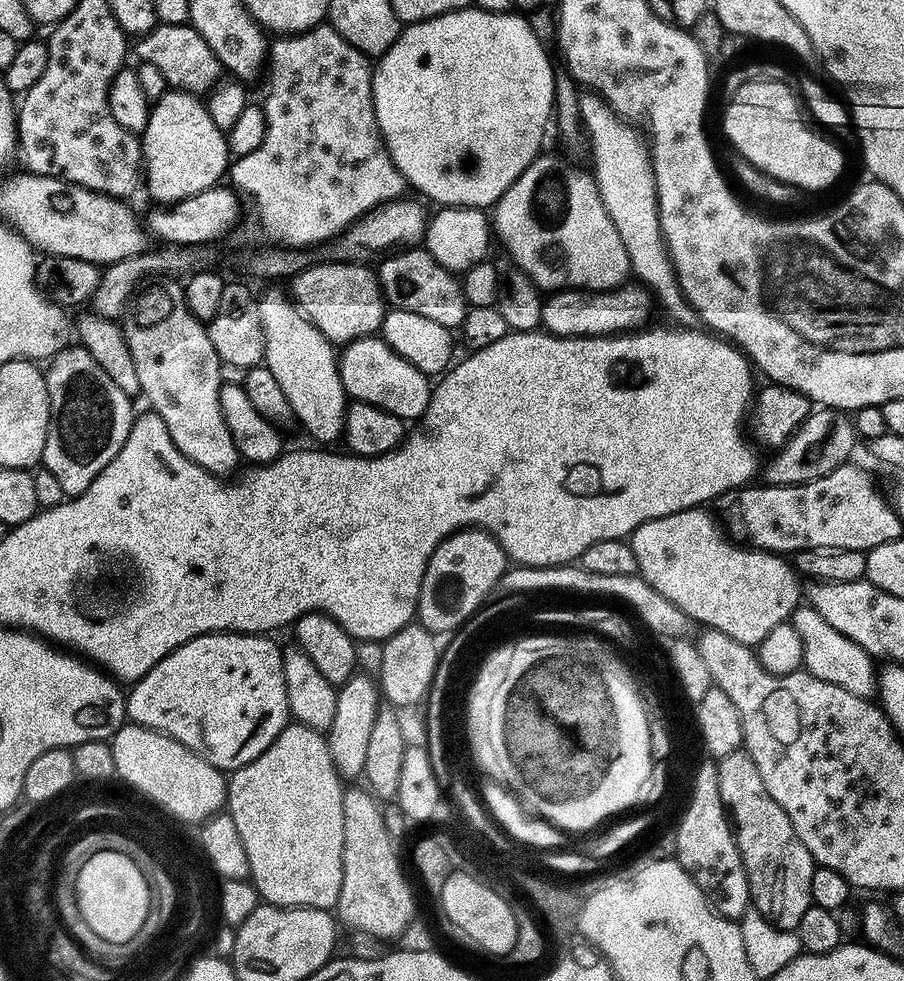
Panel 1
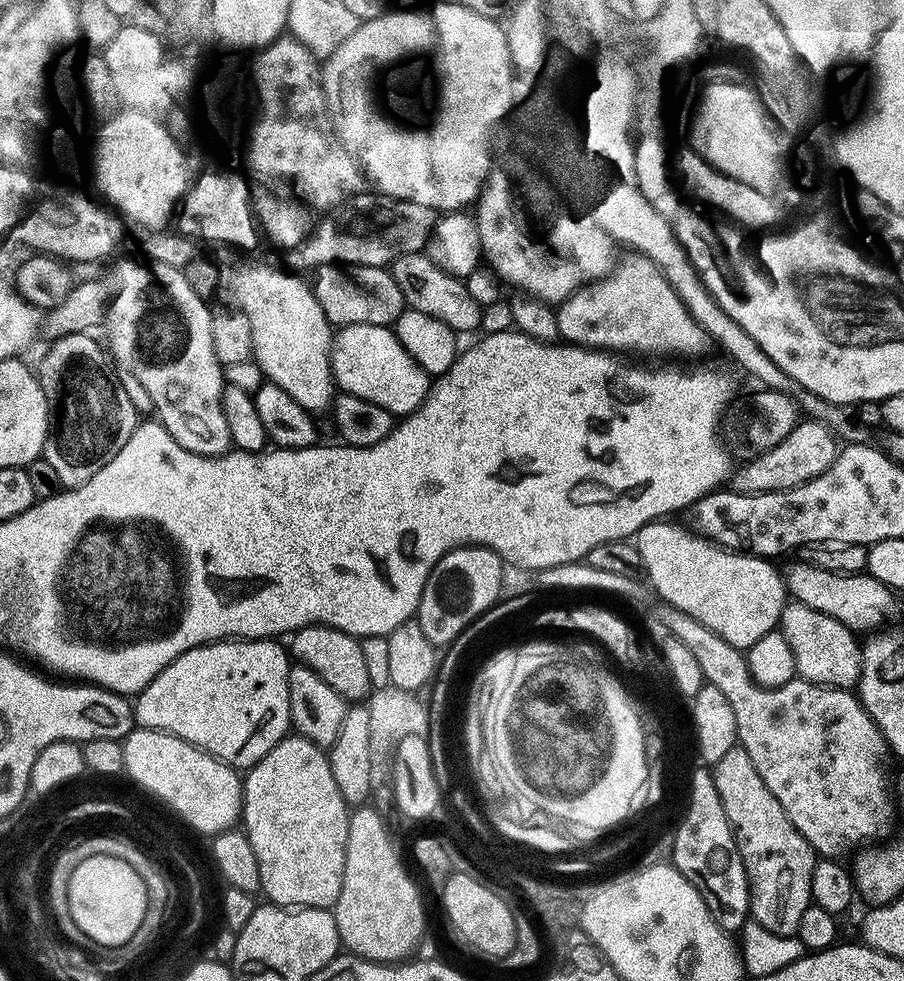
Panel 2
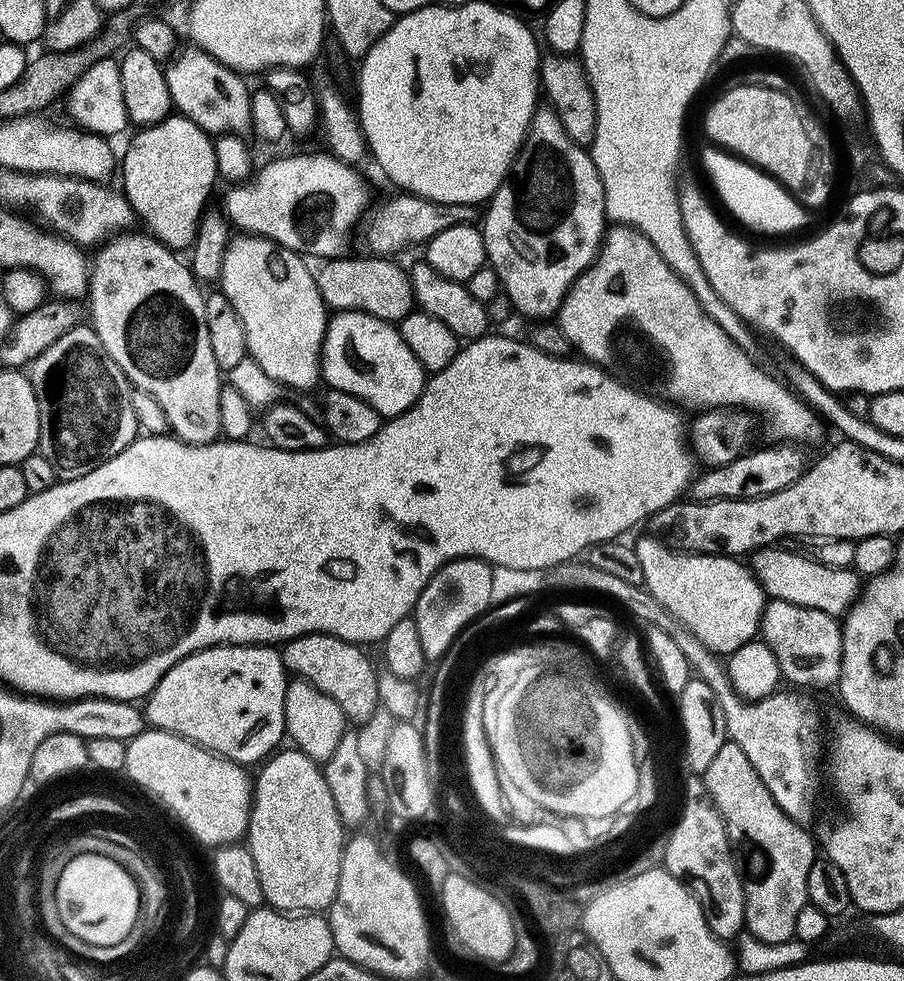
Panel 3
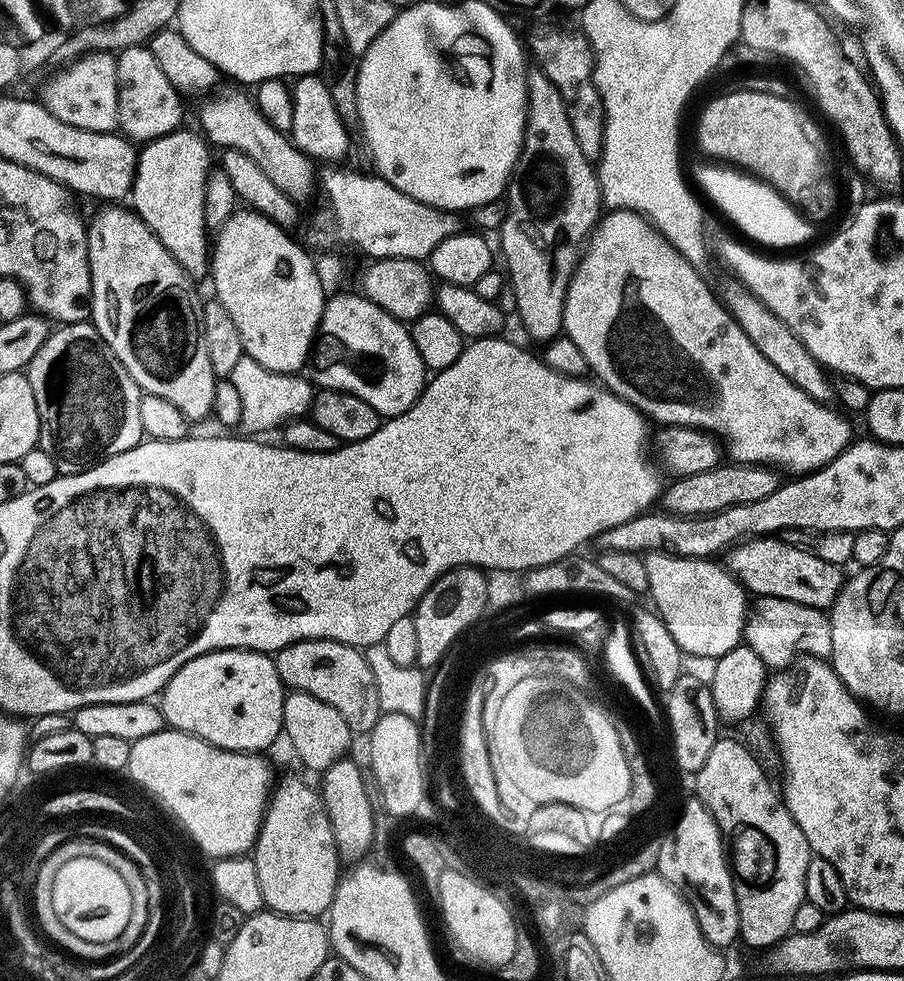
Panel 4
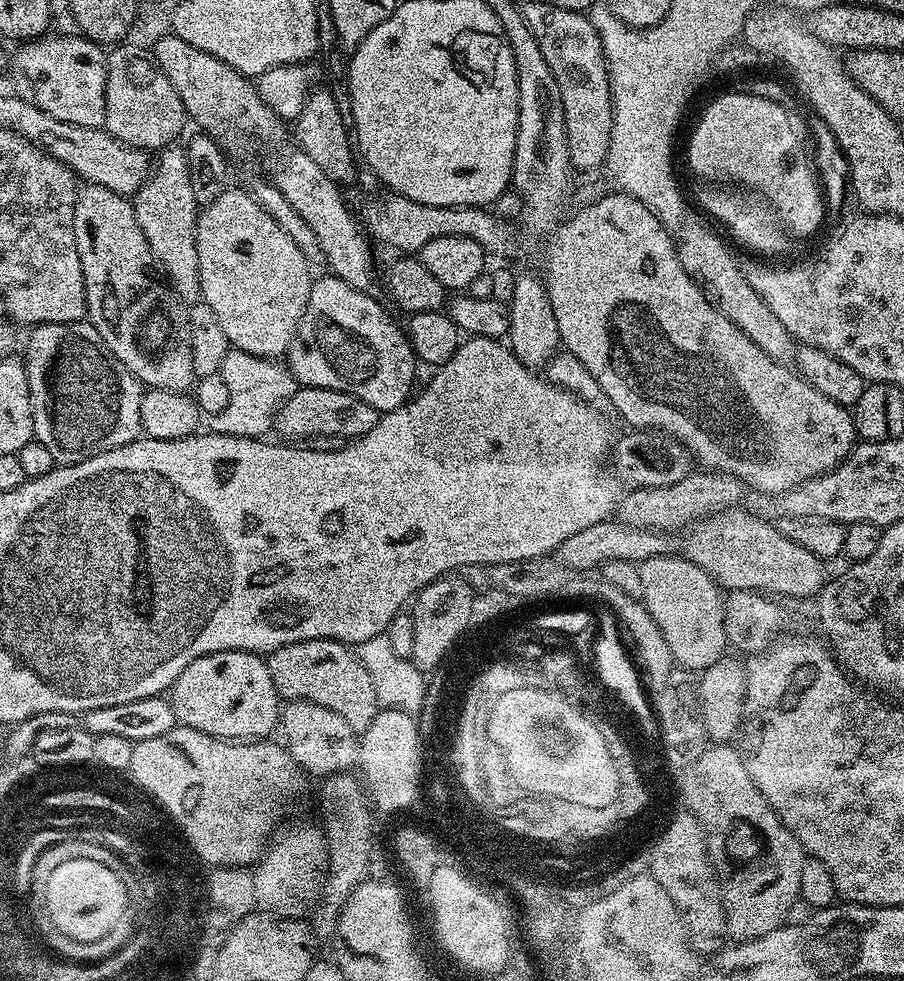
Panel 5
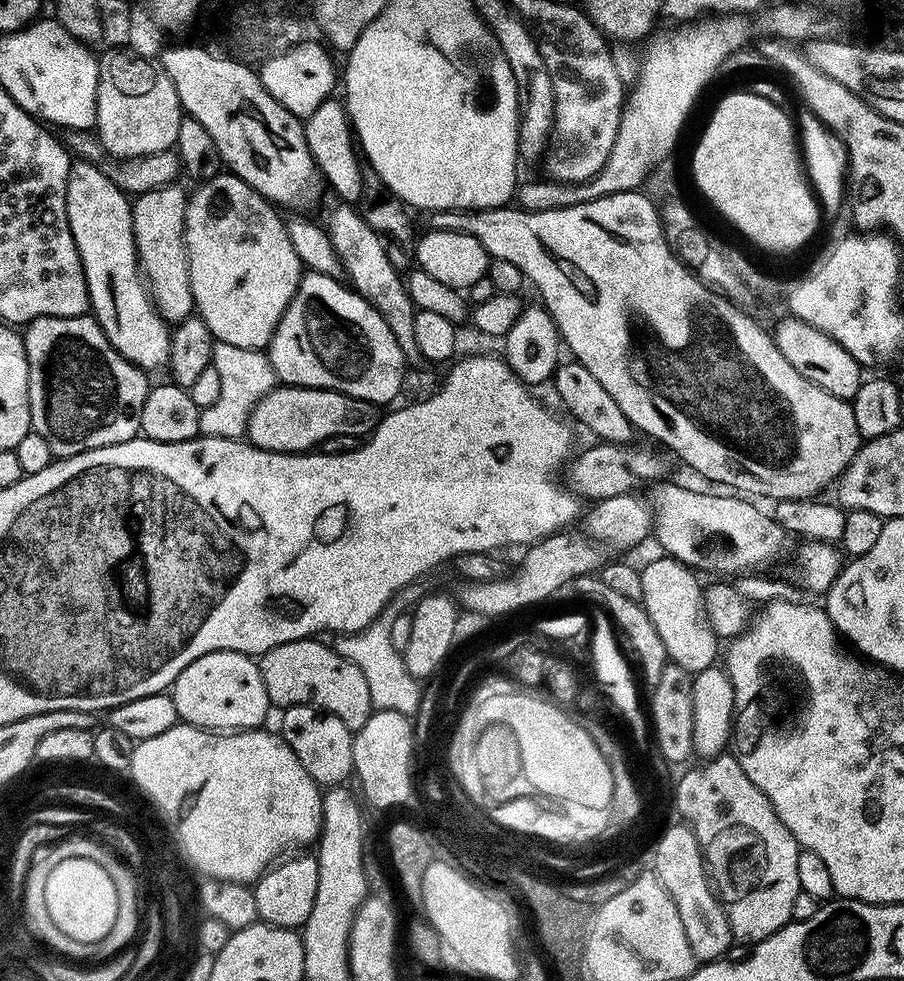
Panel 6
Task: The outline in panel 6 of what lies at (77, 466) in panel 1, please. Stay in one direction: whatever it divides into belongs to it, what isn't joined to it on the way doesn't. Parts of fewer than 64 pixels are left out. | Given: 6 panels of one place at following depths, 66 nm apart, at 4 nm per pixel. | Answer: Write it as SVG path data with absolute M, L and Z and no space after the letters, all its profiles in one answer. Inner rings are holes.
M43 316L31 320L23 329L22 335L28 359L32 431L46 438L53 457L77 456L95 448L137 439L142 406L146 402L150 387L149 373L118 354L118 350L114 350L95 316Z

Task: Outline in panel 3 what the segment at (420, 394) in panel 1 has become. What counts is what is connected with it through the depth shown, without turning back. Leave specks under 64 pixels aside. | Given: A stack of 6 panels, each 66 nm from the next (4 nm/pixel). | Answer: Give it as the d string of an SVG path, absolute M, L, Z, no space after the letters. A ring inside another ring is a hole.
M333 311L329 315L320 347L320 375L329 389L354 394L374 406L382 418L400 416L414 406L426 383L424 368L410 354L399 327L365 312Z

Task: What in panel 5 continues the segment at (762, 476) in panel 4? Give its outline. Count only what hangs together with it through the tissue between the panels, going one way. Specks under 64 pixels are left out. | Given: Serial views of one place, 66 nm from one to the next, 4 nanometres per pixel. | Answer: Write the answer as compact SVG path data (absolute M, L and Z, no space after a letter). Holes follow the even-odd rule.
M694 470L674 486L633 488L619 501L618 516L621 521L635 528L676 530L679 524L691 525L692 521L725 508L743 505L744 495L750 489L742 478L715 470Z

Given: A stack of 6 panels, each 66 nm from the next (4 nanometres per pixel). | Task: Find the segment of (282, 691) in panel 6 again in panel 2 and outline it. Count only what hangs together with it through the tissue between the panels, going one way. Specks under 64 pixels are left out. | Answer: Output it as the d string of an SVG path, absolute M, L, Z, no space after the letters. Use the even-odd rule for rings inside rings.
M311 624L291 633L286 648L291 659L297 664L305 664L326 686L338 690L338 694L348 702L360 702L368 696L373 687L372 676L368 673L368 660L364 648L357 637L346 634L325 624Z

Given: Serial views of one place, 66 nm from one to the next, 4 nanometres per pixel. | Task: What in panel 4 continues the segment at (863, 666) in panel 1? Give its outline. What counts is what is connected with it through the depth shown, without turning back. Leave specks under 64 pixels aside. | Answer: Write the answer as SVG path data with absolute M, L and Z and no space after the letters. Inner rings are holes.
M757 596L751 601L744 620L743 643L762 658L765 668L769 670L791 668L801 656L831 657L828 612L798 602L786 602L786 598Z

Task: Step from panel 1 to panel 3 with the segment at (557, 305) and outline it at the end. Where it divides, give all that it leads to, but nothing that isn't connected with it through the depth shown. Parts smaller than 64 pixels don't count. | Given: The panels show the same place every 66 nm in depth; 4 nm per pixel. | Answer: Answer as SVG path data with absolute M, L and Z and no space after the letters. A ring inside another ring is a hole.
M612 226L605 231L596 261L573 282L572 289L566 294L558 313L558 323L566 338L570 338L573 349L585 361L605 368L617 378L637 385L645 384L640 386L681 409L745 409L764 419L768 440L772 442L809 446L818 443L824 436L825 421L781 379L775 380L770 373L763 372L756 365L757 361L732 341L730 334L726 334L726 330L722 330L722 326L718 326L718 322L714 322L714 318L702 310L690 286L686 286L686 282L682 282L682 278L670 270L658 250L654 250L650 238L634 228Z

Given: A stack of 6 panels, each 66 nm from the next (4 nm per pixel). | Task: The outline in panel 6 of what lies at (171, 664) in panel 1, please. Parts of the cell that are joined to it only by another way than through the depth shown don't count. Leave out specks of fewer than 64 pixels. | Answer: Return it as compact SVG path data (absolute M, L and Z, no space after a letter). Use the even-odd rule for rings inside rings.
M211 652L190 662L173 682L170 695L177 717L195 728L256 730L270 711L259 663L243 652Z

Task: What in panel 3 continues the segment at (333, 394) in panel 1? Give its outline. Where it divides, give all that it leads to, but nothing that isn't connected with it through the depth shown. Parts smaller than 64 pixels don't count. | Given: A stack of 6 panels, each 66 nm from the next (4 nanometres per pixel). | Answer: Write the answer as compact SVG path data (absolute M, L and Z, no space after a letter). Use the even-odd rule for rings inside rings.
M264 236L237 237L228 241L218 288L230 298L230 306L234 306L246 330L248 356L285 389L319 385L320 347L330 312L316 285L313 269L308 269L309 261L301 253L282 248Z

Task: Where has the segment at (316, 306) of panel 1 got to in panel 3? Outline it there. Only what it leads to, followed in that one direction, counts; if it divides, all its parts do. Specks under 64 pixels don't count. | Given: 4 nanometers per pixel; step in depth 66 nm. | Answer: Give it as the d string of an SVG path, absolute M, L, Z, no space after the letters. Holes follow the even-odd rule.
M363 255L332 258L321 263L324 265L320 272L318 268L315 277L325 305L337 312L365 312L389 322L406 318L414 310L416 302L408 272L400 269L395 264L395 259L385 258L383 255Z

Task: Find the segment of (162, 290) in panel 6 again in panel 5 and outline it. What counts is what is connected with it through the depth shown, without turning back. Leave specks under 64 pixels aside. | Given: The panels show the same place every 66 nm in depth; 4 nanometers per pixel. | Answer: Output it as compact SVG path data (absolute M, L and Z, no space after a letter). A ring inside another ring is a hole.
M169 146L155 157L154 167L132 200L132 209L146 234L155 263L164 267L170 283L176 287L175 295L200 296L200 271L198 270L198 246L196 245L196 217L198 205L194 198L194 186L188 169L188 153L183 147Z

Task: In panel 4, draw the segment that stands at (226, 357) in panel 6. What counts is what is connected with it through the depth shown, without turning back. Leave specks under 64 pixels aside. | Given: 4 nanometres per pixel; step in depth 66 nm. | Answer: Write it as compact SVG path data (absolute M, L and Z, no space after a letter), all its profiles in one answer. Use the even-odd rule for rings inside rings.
M244 355L238 360L228 379L242 401L242 414L239 427L246 434L256 436L270 428L277 429L287 419L298 415L307 415L312 406L314 386L307 378L299 373L274 372L266 370L260 363Z

